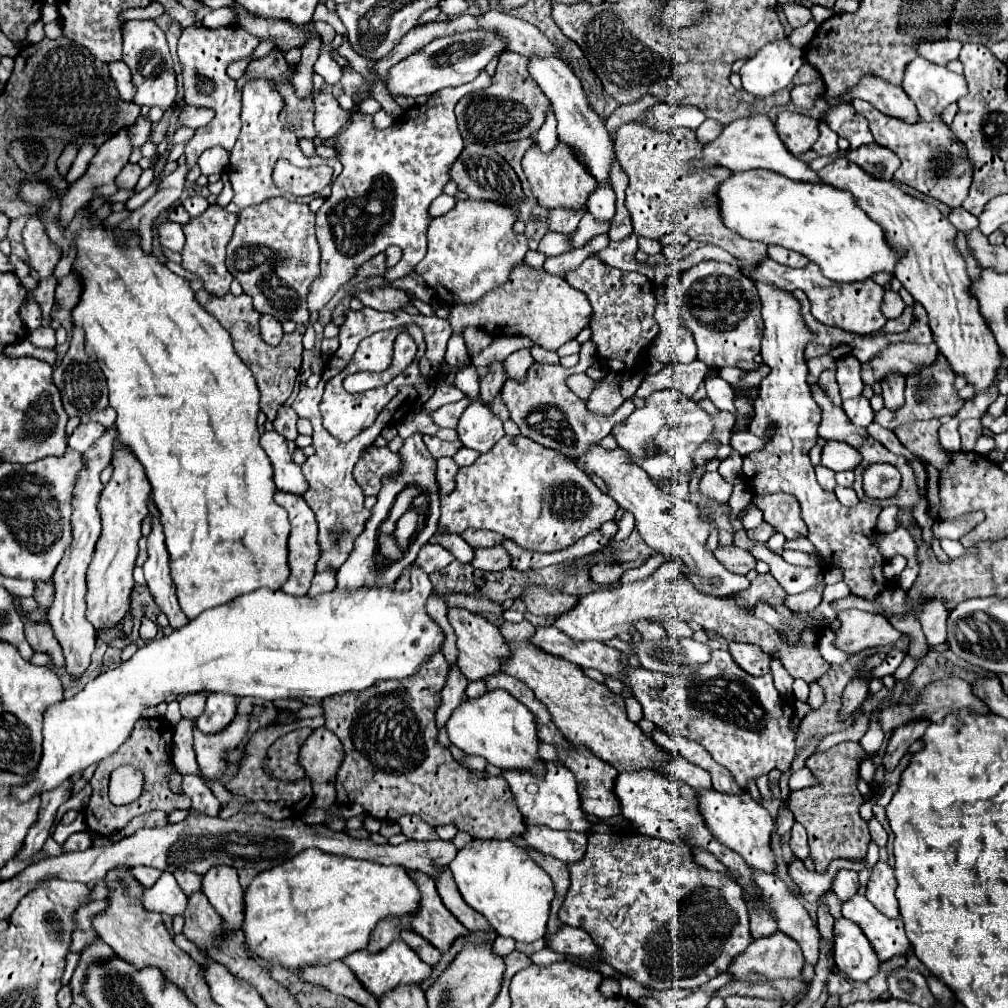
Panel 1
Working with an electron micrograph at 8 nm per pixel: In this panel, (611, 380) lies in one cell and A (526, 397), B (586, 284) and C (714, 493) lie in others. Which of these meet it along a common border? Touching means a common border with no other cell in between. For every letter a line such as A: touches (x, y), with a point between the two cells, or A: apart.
A: touches (602, 414)
B: touches (615, 372)
C: apart

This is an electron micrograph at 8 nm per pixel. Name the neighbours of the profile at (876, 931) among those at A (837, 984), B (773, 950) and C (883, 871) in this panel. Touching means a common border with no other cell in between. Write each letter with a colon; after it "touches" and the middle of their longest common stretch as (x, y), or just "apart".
A: apart
B: apart
C: touches (879, 909)

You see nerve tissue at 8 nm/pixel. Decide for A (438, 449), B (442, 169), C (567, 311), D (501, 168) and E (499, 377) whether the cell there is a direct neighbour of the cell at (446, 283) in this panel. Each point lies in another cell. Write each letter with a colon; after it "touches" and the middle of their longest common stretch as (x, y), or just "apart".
A: apart
B: touches (426, 244)
C: touches (490, 290)
D: touches (488, 201)
E: apart

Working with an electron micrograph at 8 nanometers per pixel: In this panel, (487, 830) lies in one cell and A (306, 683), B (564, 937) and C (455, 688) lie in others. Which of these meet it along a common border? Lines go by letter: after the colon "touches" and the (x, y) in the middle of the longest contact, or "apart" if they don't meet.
A: touches (382, 679)
B: apart
C: touches (440, 699)

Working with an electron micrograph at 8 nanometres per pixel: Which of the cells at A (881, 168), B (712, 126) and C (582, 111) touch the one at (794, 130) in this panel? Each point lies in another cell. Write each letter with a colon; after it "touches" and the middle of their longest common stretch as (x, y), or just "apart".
A: apart
B: apart
C: apart

